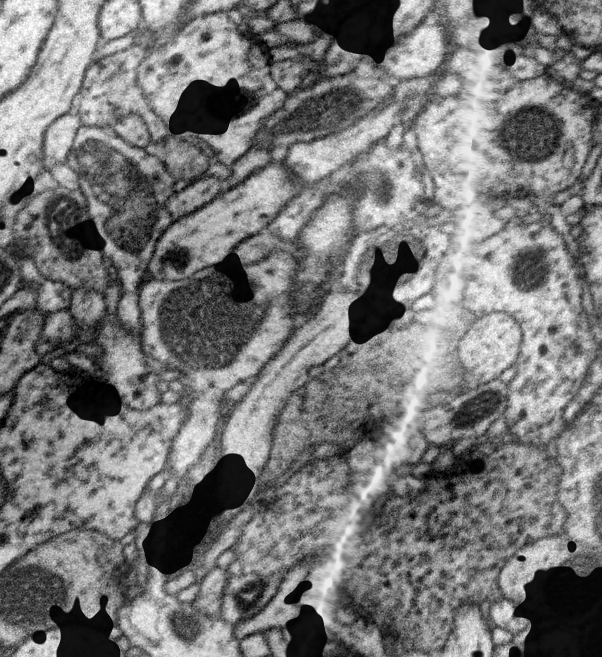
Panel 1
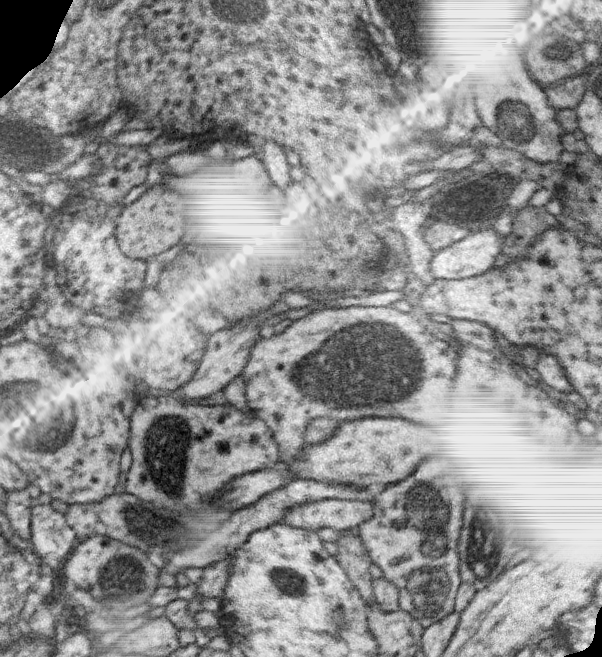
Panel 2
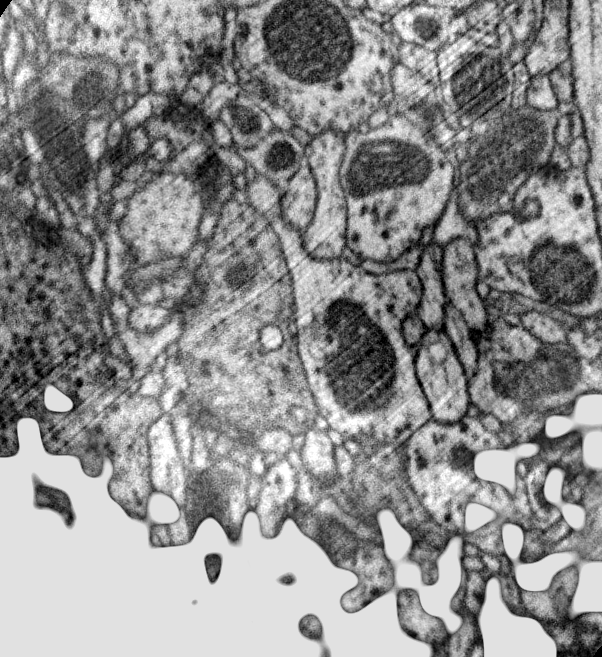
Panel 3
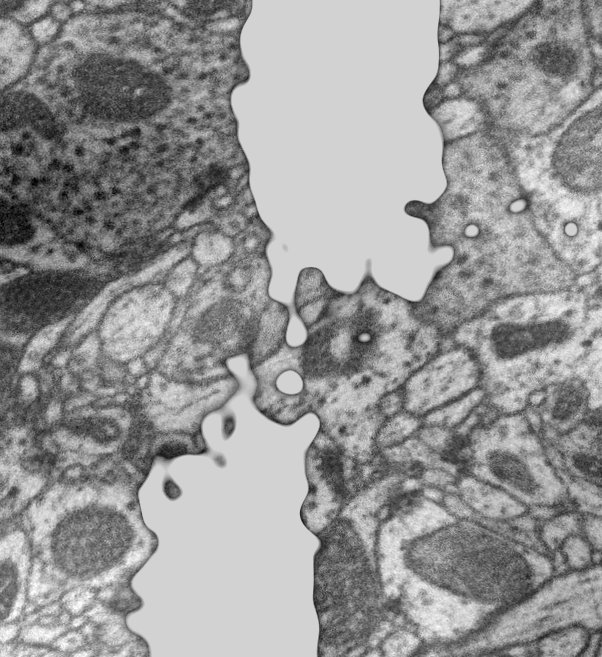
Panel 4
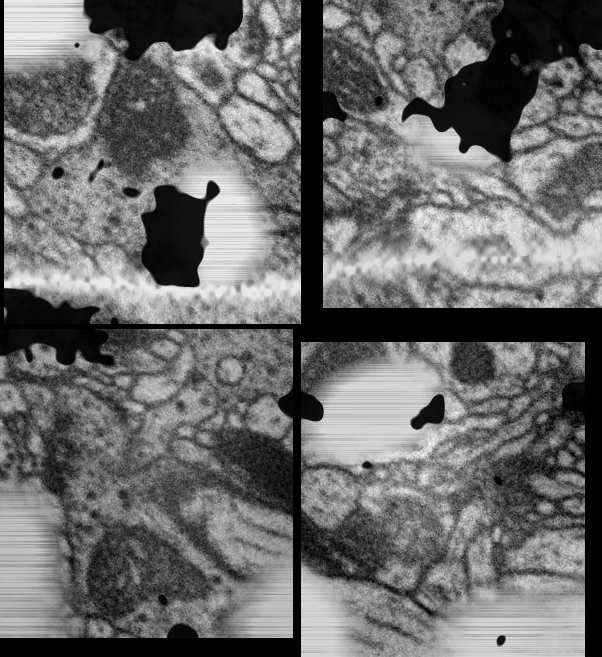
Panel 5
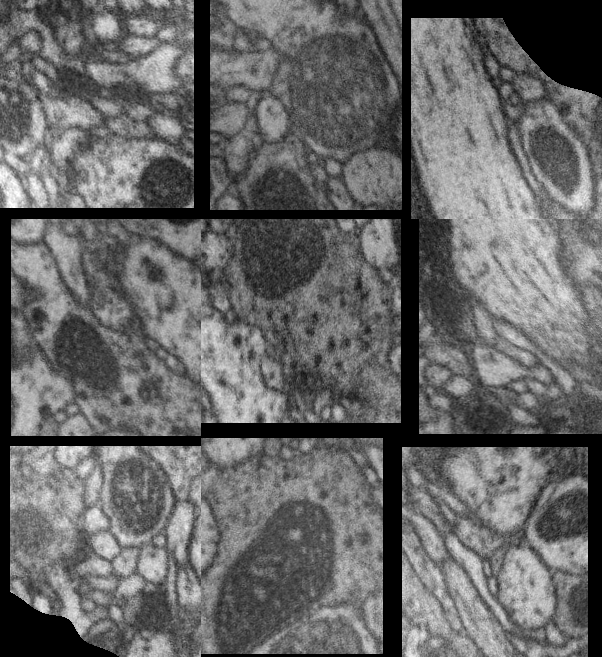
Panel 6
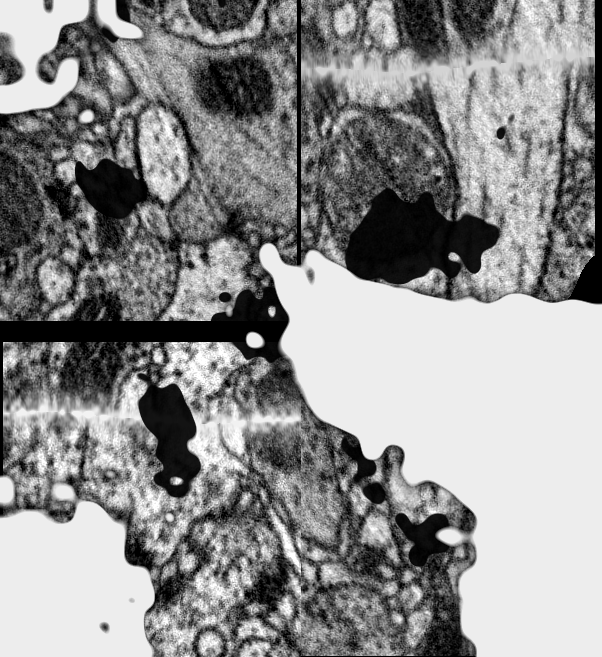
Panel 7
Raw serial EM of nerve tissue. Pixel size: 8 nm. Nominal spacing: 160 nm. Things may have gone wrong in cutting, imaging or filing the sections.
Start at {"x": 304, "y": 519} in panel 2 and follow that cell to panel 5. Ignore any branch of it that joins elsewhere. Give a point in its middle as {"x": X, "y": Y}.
{"x": 552, "y": 177}

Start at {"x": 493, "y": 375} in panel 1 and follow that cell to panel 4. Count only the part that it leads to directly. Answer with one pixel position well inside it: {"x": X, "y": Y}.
{"x": 133, "y": 325}

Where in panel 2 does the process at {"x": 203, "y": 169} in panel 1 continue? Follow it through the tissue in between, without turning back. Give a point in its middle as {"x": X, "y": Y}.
{"x": 353, "y": 558}

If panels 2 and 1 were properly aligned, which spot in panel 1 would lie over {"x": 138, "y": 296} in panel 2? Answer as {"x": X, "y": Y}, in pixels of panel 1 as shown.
{"x": 469, "y": 283}

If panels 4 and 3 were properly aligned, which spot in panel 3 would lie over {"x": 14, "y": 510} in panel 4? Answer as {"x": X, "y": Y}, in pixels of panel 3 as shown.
{"x": 229, "y": 3}

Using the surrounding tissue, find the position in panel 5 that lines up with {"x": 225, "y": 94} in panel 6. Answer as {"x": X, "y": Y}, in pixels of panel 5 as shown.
{"x": 500, "y": 461}

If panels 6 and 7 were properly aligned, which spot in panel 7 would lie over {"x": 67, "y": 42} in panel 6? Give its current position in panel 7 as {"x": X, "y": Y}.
{"x": 175, "y": 642}

